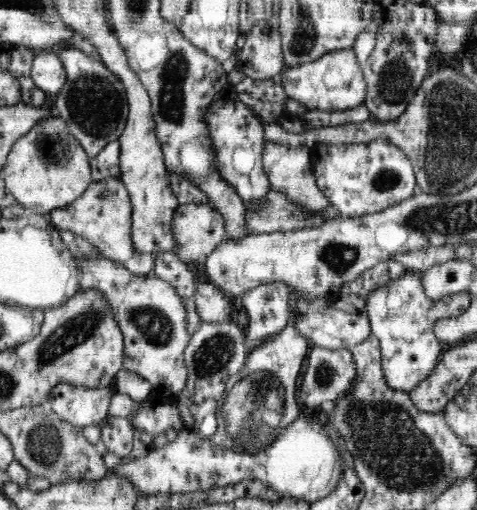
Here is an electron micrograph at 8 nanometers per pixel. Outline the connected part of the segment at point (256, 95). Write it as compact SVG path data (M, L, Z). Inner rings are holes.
M281 74L264 80L263 84L266 88L259 88L254 80L246 76L232 88L245 105L268 123L281 124L277 122L277 118L282 116L289 119L295 118L285 113L285 102L289 98L285 95Z

